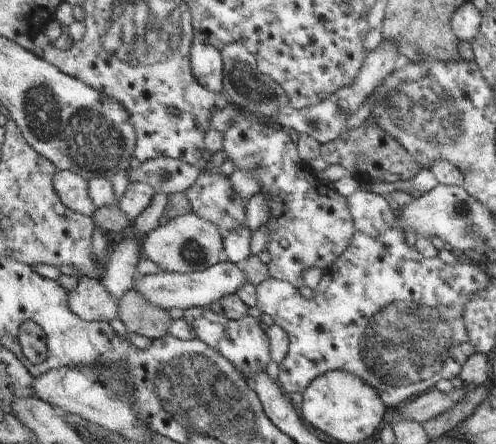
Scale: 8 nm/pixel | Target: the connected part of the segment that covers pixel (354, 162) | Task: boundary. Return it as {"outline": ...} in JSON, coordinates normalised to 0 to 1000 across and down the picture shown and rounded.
{"outline":[[[746,259],[722,291],[694,297],[685,313],[645,327],[645,351],[663,372],[688,372],[698,378],[722,408],[744,403],[770,410],[796,410],[839,399],[843,385],[853,381],[843,365],[800,320],[784,306],[766,284],[752,275]]]}

